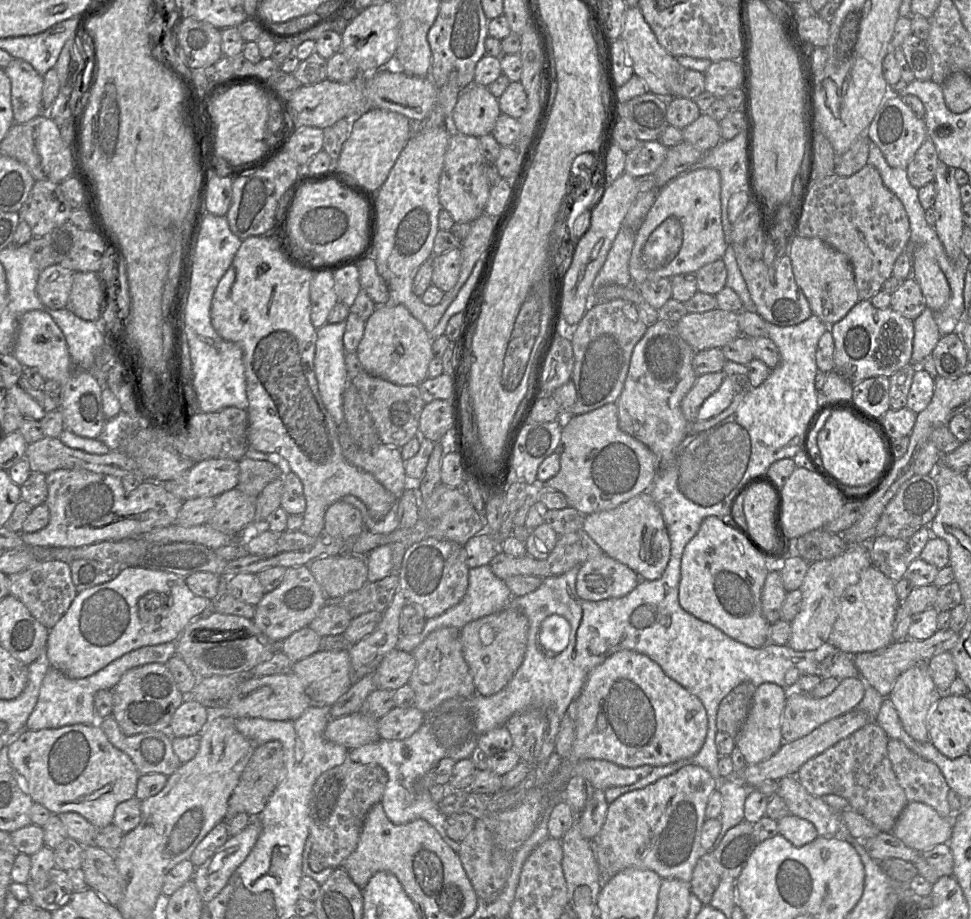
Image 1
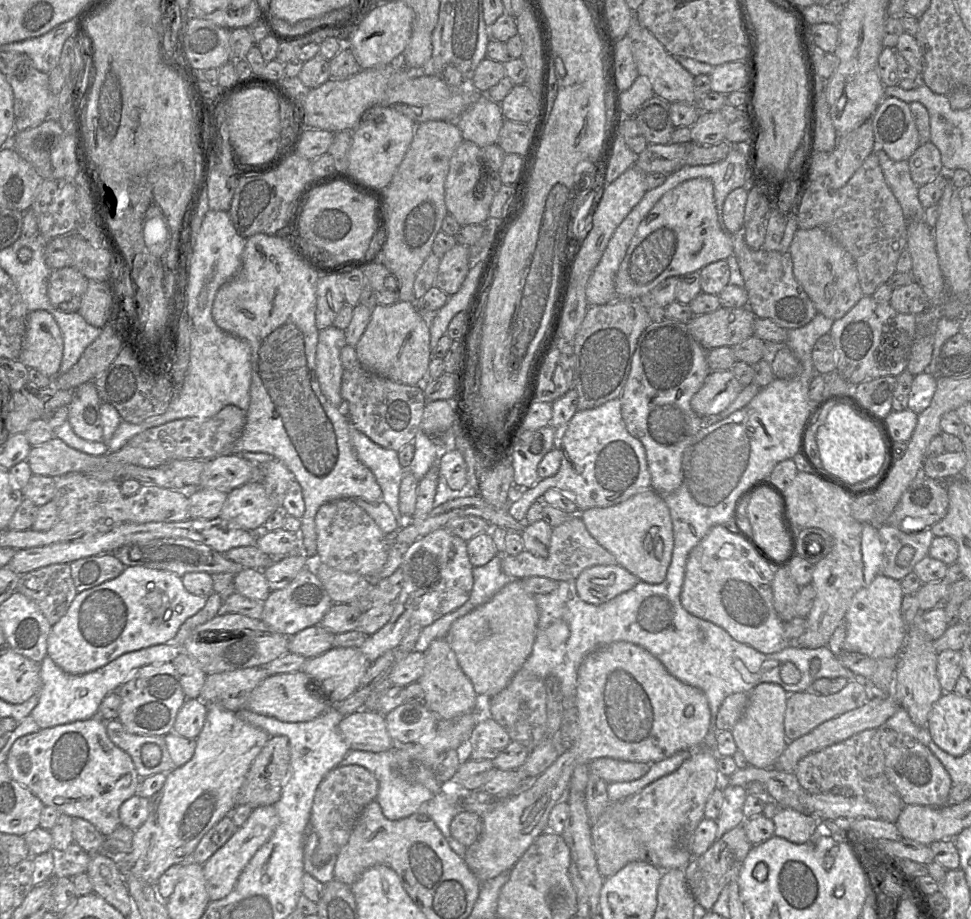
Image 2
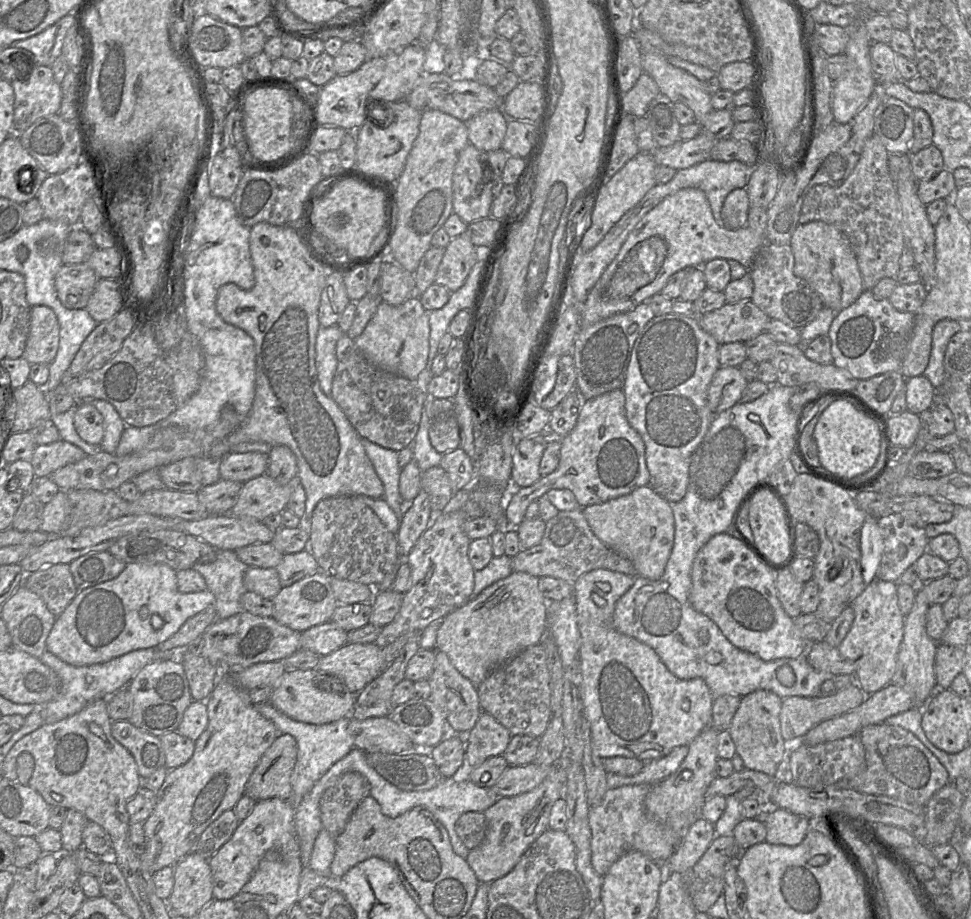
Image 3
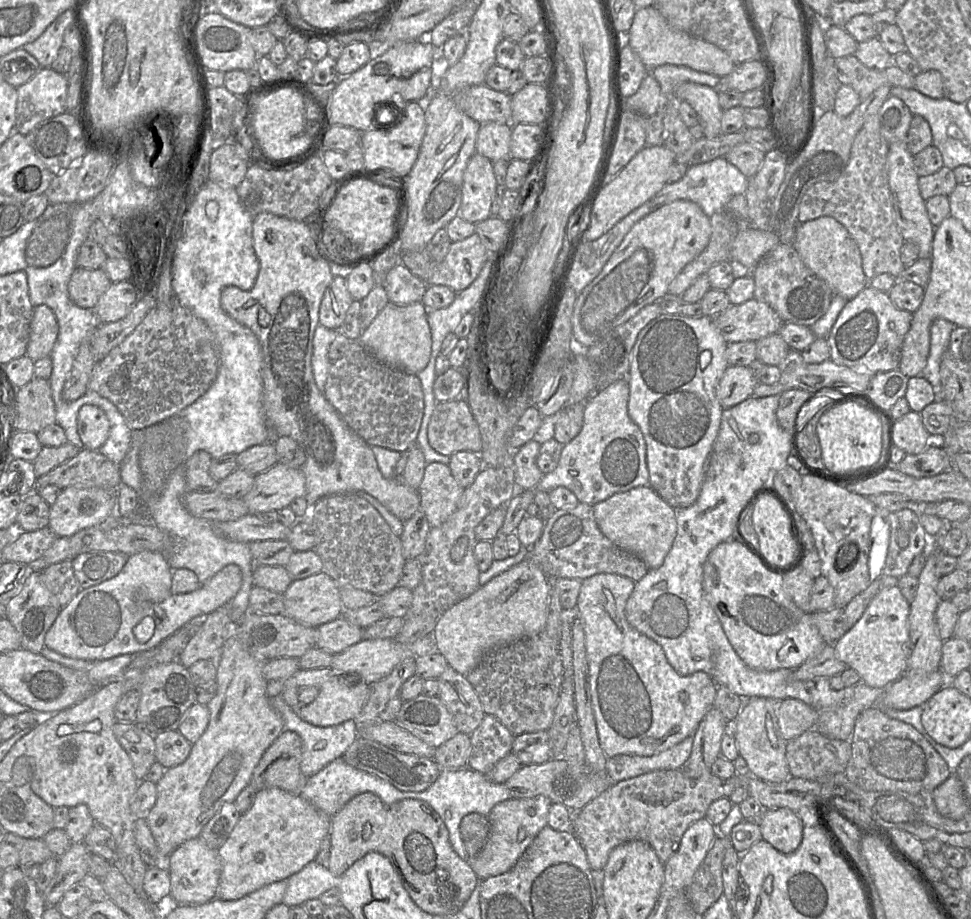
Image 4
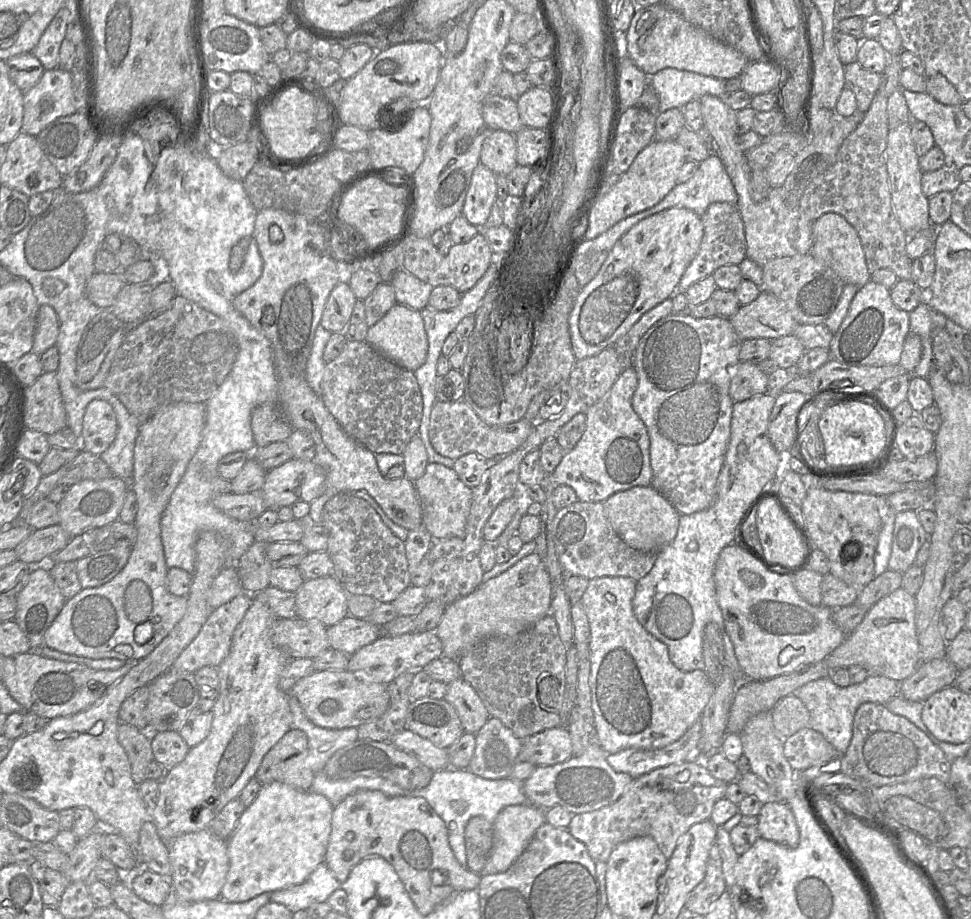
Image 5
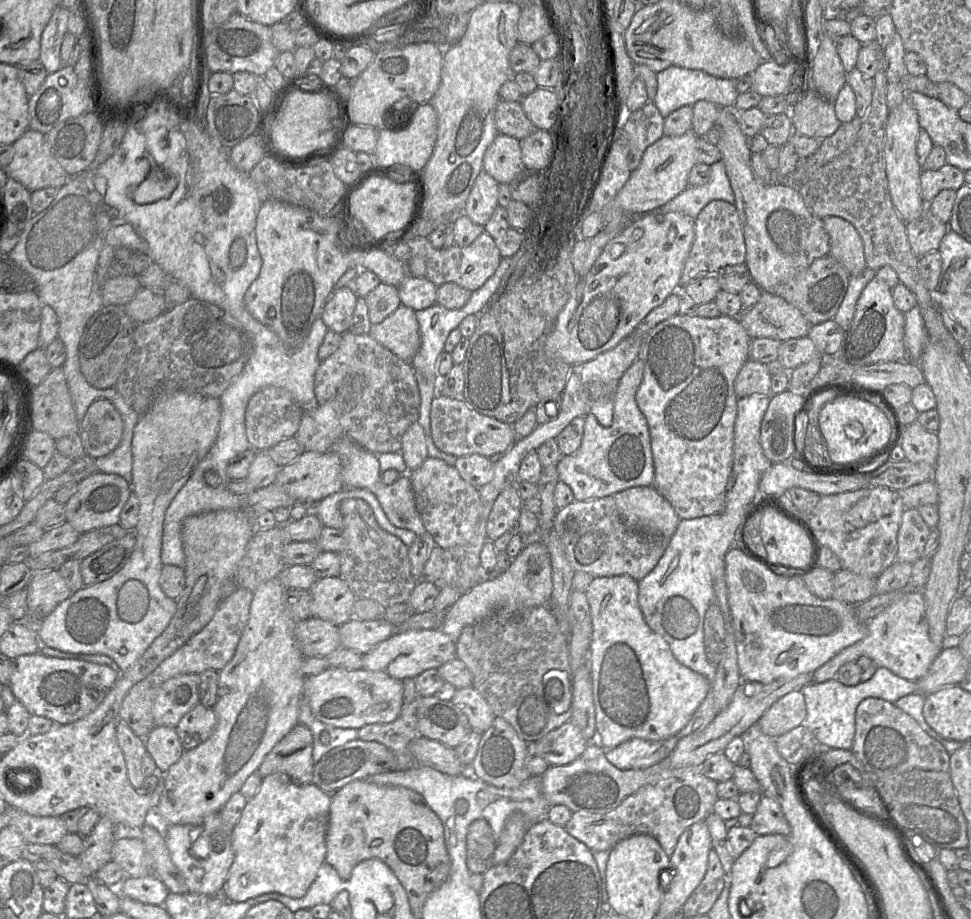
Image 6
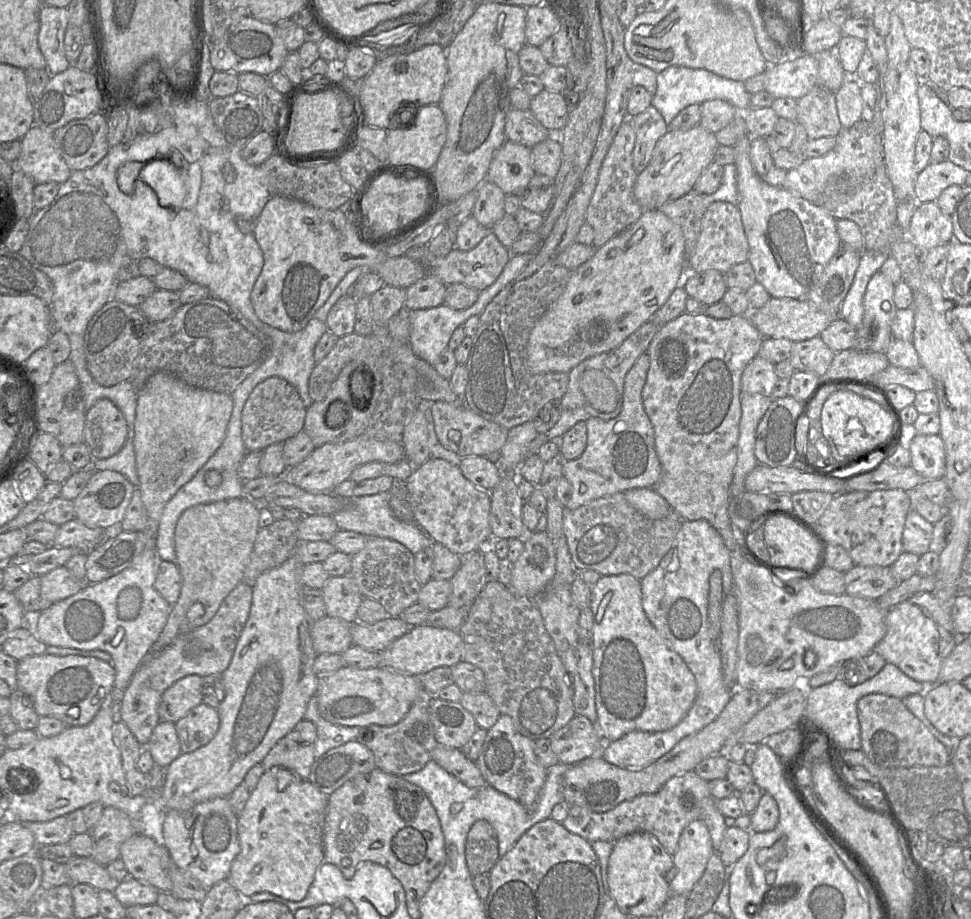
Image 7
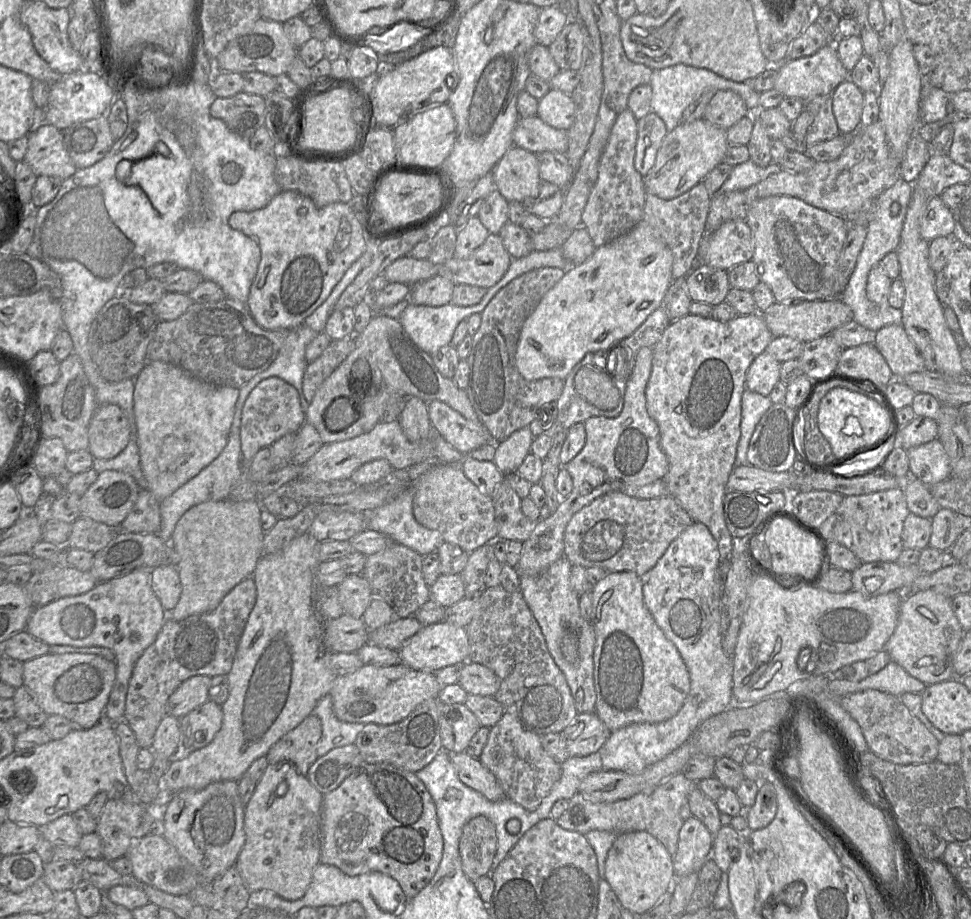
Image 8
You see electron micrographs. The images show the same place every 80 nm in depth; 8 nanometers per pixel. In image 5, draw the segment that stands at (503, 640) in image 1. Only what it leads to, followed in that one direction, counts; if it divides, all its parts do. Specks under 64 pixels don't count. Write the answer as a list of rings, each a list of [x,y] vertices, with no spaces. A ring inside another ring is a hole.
[[[533,552],[523,557],[505,572],[486,582],[482,582],[470,594],[448,605],[434,632],[442,642],[443,655],[458,661],[462,653],[486,638],[513,636],[530,628],[550,613],[551,601],[552,583],[549,574],[540,556],[536,552]]]

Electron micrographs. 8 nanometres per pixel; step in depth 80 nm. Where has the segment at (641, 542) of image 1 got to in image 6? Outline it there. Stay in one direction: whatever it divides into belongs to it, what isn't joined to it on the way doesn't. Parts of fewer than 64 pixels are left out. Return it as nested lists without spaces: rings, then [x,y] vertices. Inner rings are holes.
[[[653,486],[631,487],[613,495],[616,506],[632,530],[671,539],[680,518]]]

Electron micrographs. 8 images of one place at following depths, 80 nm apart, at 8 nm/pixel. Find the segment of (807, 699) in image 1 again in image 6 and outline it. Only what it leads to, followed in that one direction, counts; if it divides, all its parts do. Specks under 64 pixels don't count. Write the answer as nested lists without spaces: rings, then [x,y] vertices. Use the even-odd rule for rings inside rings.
[[[801,690],[792,691],[770,706],[761,716],[753,732],[761,732],[771,738],[803,725],[806,718],[805,698]]]

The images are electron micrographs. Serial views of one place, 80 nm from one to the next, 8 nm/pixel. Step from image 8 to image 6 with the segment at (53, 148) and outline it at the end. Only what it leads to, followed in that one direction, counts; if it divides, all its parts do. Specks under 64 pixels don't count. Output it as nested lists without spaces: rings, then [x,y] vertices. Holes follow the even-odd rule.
[[[27,129],[12,145],[14,156],[5,167],[5,172],[9,178],[21,183],[30,192],[46,187],[59,188],[71,177],[53,156],[45,134]]]

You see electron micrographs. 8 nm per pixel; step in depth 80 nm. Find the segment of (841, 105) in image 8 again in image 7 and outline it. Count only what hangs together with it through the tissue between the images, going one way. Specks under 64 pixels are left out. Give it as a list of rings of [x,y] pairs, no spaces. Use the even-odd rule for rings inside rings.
[[[848,77],[835,92],[836,108],[842,128],[850,128],[862,120],[860,83],[855,77]]]

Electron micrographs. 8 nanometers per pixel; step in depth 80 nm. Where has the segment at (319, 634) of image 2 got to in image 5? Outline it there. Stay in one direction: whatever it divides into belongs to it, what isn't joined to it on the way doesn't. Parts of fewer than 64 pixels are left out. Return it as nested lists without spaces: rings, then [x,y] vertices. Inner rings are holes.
[[[351,614],[335,625],[327,627],[330,647],[349,656],[374,642],[381,635],[381,627],[367,619],[359,619]]]

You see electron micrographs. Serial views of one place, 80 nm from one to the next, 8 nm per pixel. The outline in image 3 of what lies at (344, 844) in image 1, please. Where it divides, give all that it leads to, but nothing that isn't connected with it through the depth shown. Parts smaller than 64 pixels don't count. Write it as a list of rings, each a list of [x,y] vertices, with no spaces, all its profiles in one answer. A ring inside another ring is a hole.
[[[358,772],[341,775],[321,796],[319,808],[323,829],[335,839],[359,803],[370,795],[368,780]]]

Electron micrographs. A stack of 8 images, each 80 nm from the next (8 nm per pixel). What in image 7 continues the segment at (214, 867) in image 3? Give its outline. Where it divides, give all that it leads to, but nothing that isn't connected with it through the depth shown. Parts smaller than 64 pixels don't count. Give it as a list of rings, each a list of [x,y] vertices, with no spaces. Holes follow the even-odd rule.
[[[274,766],[265,770],[244,809],[238,815],[237,832],[240,851],[232,862],[228,881],[243,896],[270,892],[286,900],[303,900],[314,880],[317,868],[324,862],[323,831],[328,796],[309,780],[299,778],[291,770]]]

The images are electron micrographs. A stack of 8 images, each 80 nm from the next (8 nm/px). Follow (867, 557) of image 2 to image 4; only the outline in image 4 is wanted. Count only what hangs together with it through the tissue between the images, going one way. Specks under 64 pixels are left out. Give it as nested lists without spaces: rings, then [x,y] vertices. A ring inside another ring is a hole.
[[[875,514],[870,527],[870,551],[868,557],[868,569],[870,583],[882,573],[888,552],[890,539],[890,525],[881,515]]]

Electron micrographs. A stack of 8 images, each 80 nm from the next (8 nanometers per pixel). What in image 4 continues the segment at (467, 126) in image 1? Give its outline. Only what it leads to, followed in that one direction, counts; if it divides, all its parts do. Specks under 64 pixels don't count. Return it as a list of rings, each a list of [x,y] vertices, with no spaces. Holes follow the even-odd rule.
[[[480,123],[476,139],[476,152],[490,159],[510,161],[510,141],[513,124]]]

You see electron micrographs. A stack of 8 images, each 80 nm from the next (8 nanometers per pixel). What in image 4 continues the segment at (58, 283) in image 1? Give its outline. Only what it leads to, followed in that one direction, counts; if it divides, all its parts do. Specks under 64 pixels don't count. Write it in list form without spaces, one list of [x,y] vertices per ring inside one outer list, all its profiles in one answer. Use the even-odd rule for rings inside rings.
[[[77,267],[68,283],[69,297],[81,308],[94,309],[100,296],[112,284],[103,269]]]

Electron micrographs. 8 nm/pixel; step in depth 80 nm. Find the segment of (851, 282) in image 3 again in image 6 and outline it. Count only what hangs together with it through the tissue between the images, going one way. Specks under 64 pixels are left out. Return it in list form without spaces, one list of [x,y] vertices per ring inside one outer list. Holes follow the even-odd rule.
[[[826,216],[822,221],[830,239],[828,255],[841,263],[850,276],[862,274],[867,265],[863,241],[857,229],[849,221],[838,216]]]

